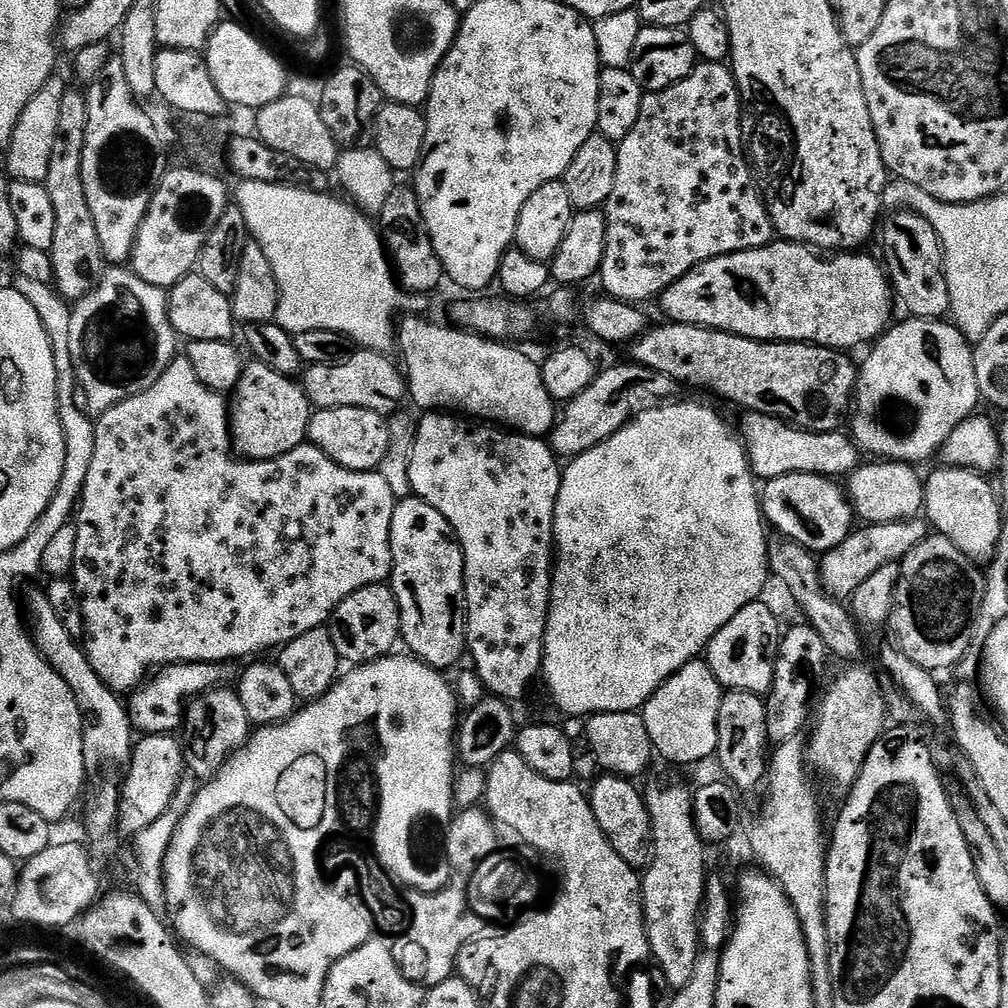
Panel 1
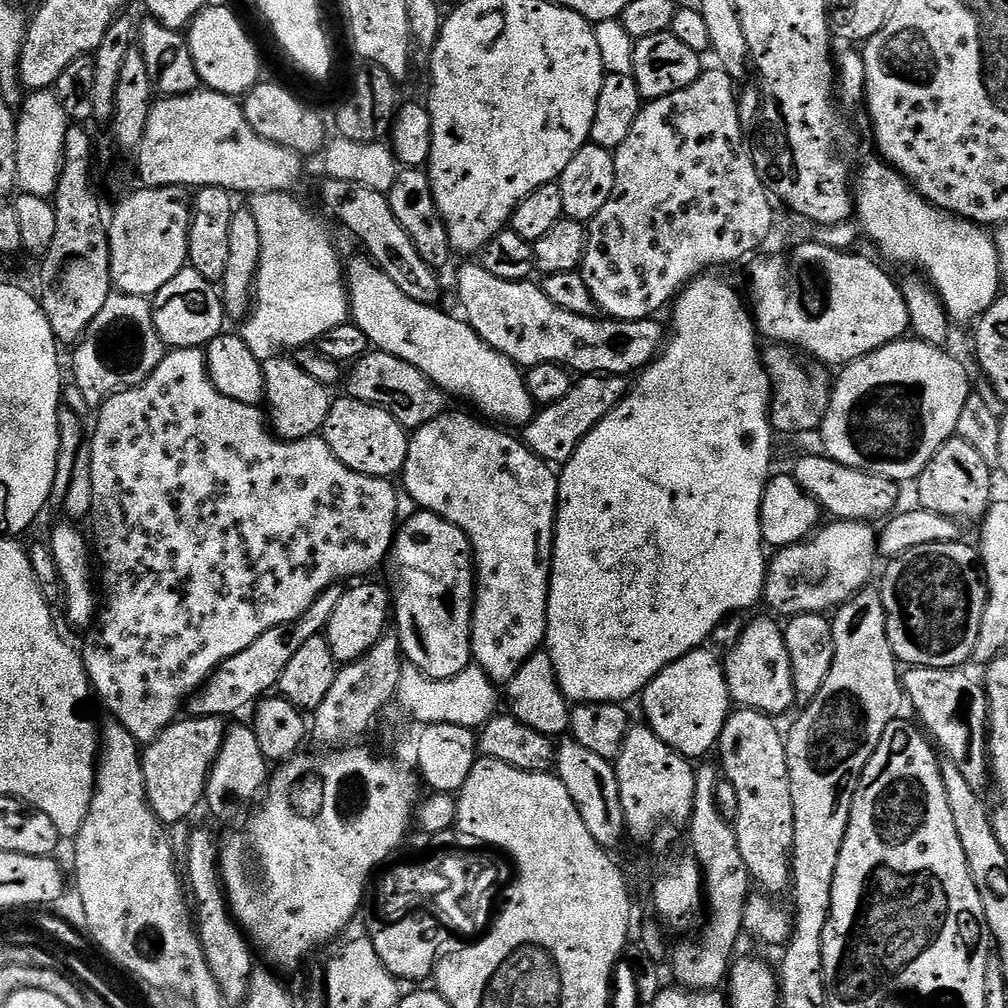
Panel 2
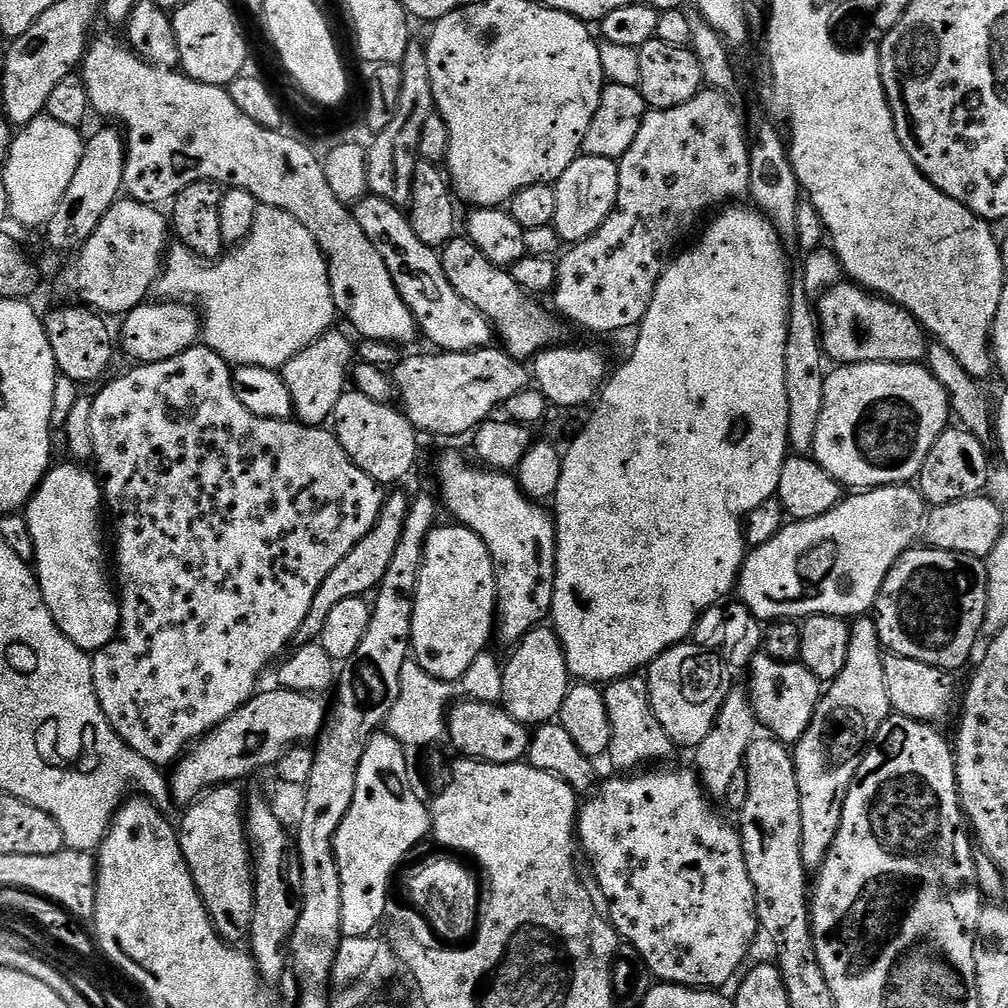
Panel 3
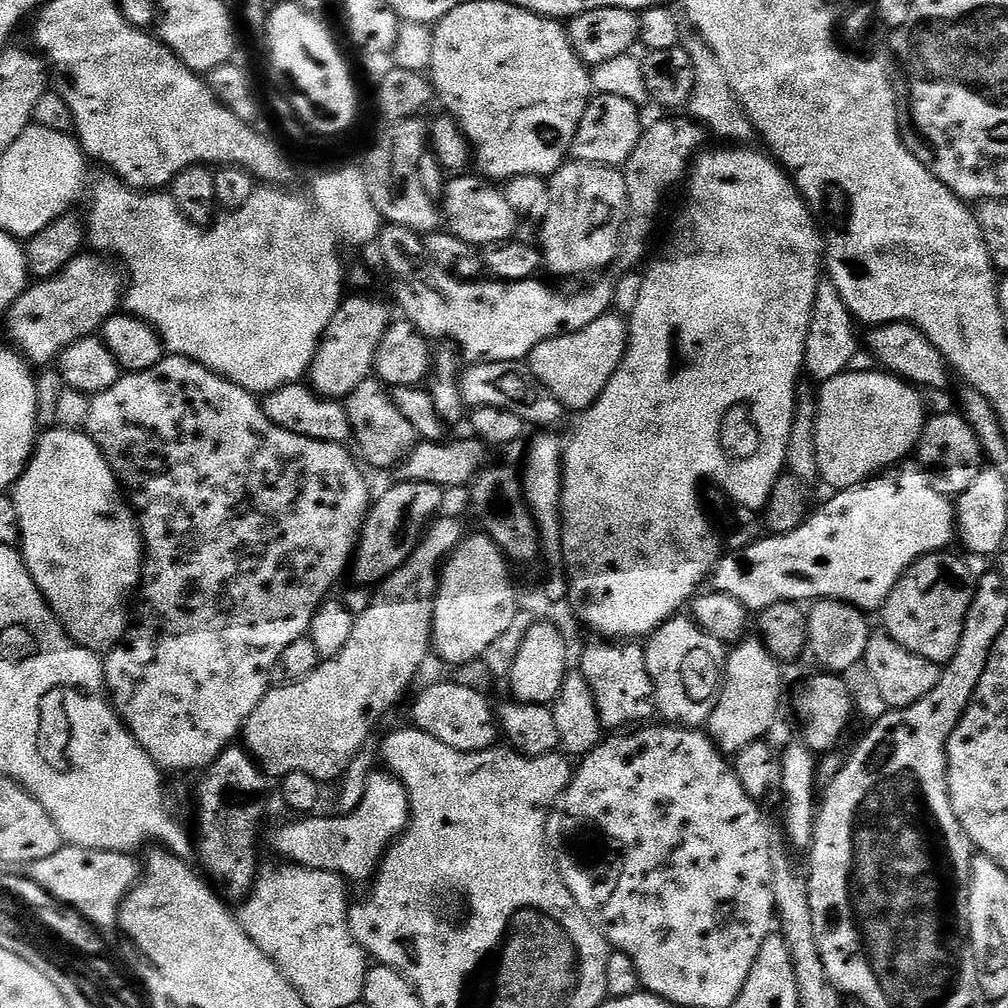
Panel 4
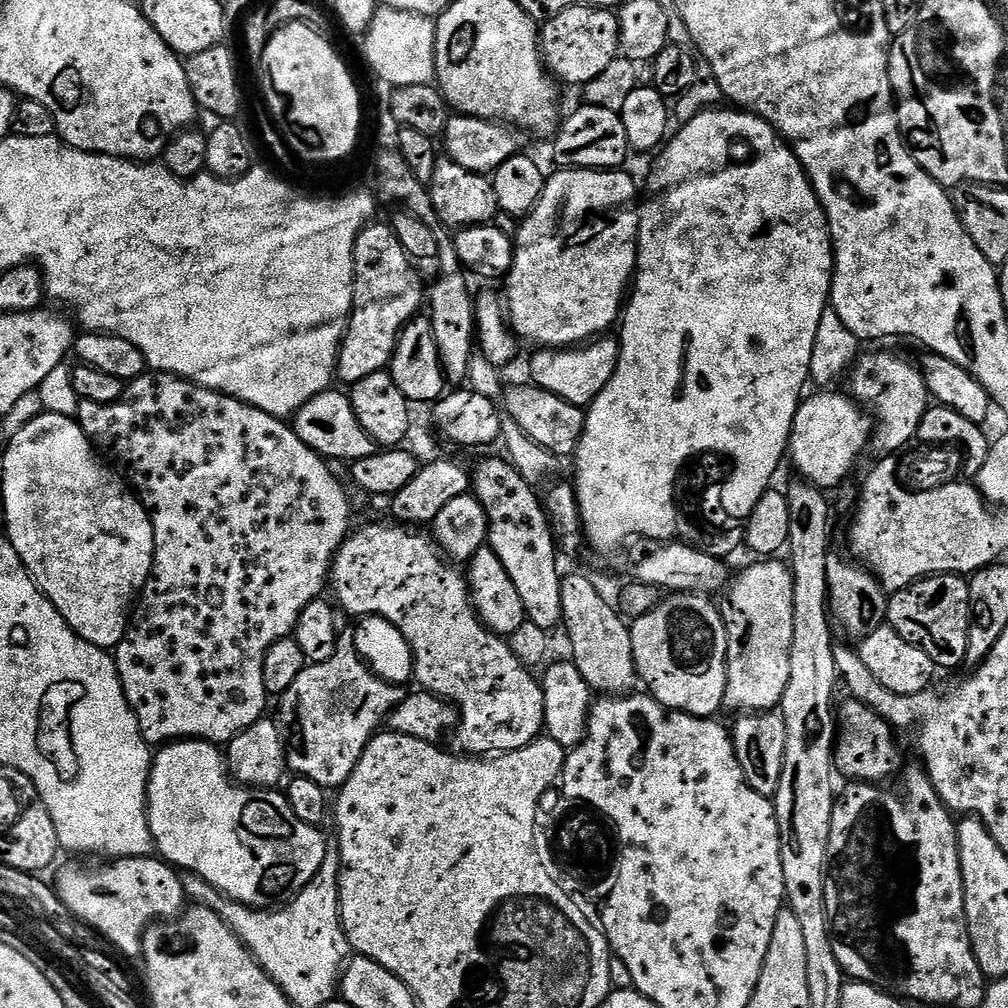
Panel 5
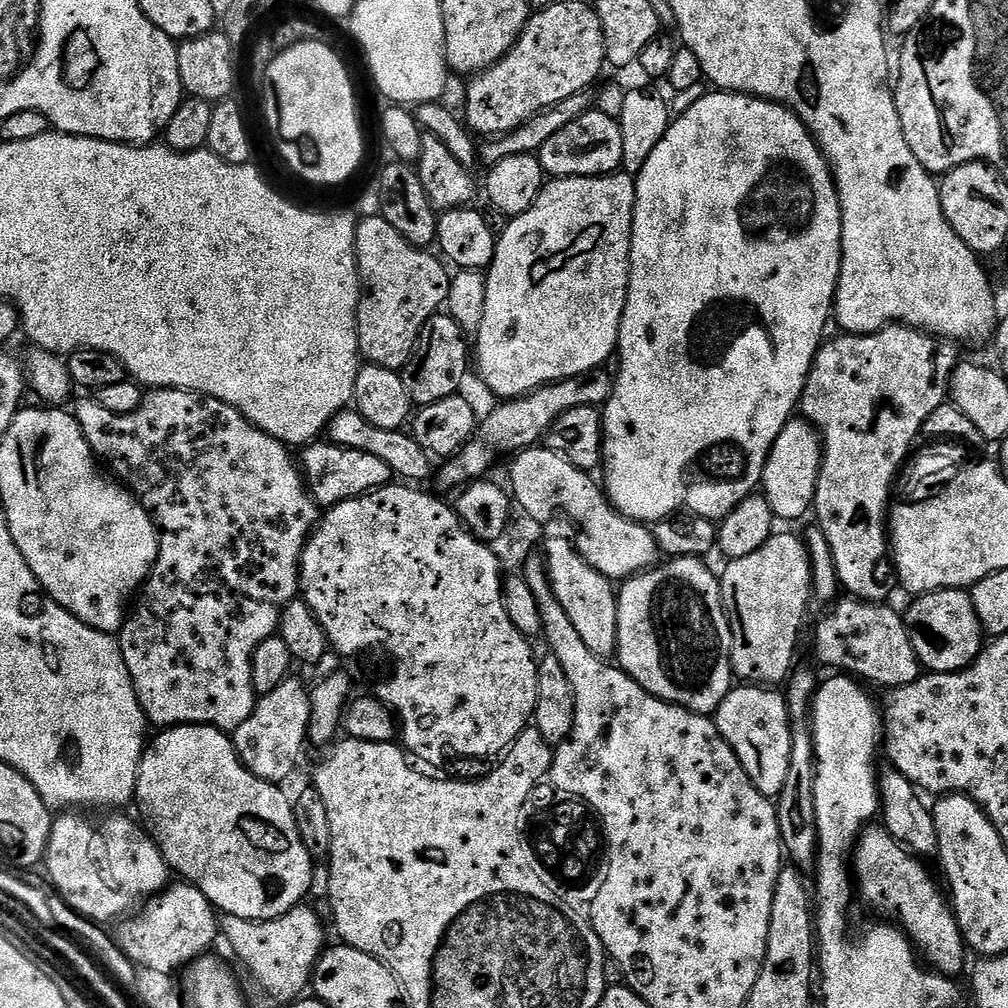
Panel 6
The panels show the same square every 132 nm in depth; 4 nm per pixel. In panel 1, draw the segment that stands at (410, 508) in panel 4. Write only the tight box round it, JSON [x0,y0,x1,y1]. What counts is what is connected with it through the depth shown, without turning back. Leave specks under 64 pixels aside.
[126,662,238,736]

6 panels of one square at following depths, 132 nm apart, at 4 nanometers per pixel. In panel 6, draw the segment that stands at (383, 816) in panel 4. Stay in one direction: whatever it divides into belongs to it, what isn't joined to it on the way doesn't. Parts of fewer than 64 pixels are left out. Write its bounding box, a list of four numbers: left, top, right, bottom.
[134,724,313,920]

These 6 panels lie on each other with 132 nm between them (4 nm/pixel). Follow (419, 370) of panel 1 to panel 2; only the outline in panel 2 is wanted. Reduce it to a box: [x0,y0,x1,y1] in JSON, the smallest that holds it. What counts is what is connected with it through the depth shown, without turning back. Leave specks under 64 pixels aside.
[346,255,538,426]

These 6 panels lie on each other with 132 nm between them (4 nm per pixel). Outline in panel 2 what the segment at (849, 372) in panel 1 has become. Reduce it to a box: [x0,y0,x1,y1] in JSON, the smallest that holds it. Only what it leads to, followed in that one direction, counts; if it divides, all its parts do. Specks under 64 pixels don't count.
[456,262,832,433]

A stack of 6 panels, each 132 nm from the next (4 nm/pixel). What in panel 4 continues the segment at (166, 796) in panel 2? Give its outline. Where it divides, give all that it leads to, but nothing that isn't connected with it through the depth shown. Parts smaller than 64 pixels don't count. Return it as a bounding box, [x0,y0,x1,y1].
[242,515,466,782]

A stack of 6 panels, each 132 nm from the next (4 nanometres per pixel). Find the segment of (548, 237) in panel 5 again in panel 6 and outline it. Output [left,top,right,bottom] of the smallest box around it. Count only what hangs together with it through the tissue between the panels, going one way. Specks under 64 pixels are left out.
[474,170,636,401]

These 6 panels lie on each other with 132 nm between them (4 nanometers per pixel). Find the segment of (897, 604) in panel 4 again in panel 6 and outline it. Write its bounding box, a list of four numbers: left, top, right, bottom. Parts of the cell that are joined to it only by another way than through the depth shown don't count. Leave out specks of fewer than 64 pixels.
[903,588,982,672]

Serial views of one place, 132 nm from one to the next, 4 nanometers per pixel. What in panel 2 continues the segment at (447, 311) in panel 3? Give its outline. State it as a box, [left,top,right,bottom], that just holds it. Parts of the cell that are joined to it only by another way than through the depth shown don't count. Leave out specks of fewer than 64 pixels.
[320,178,440,304]

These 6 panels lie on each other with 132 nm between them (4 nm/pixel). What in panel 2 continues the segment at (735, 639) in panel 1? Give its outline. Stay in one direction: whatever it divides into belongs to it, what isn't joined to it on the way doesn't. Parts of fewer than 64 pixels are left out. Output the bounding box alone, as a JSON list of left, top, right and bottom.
[723,615,796,718]

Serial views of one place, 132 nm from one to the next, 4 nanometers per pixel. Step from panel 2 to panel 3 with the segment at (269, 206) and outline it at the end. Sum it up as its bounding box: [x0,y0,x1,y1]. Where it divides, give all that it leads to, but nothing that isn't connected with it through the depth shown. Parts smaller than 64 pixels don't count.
[158,206,338,369]

